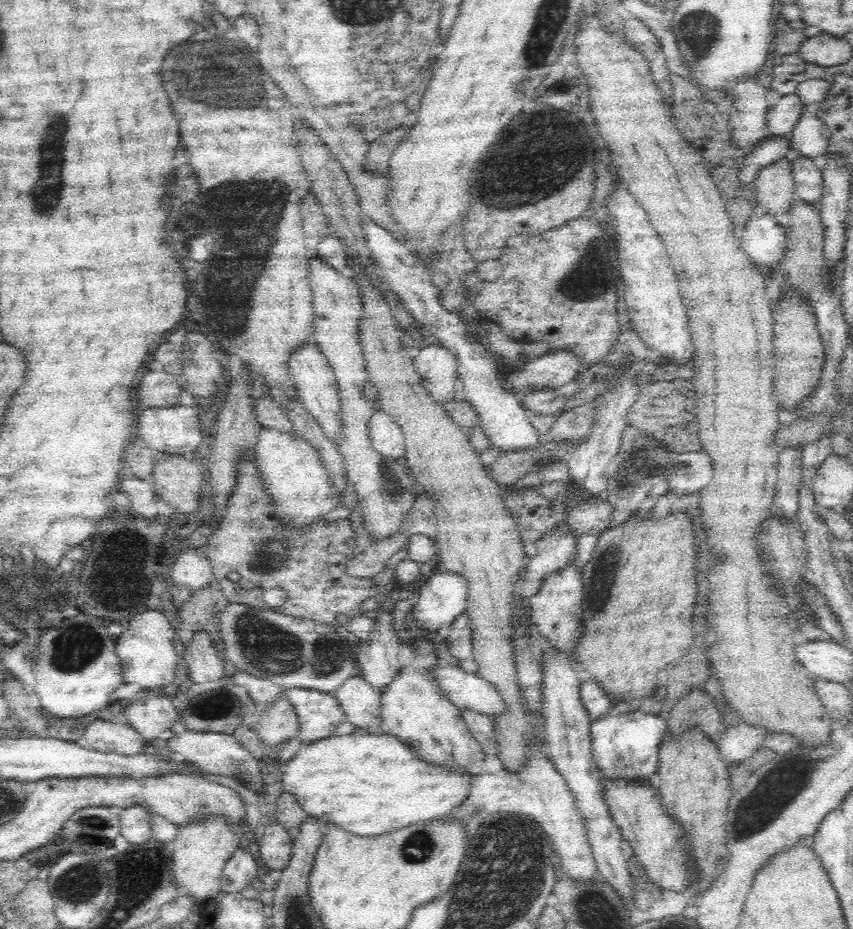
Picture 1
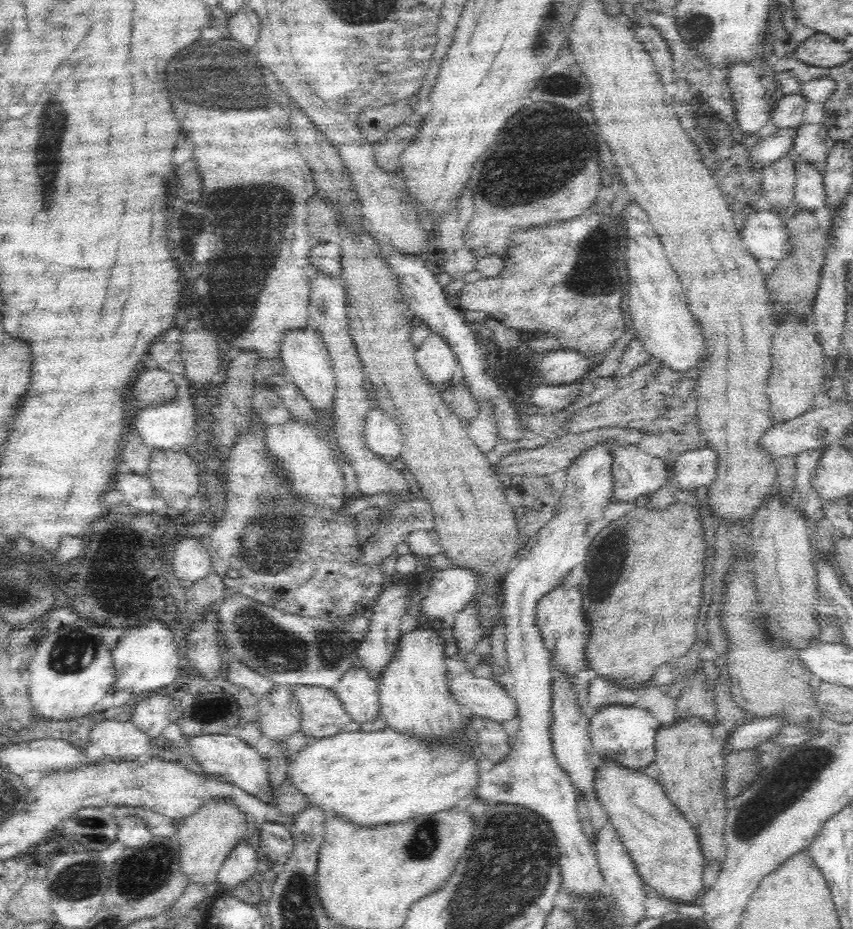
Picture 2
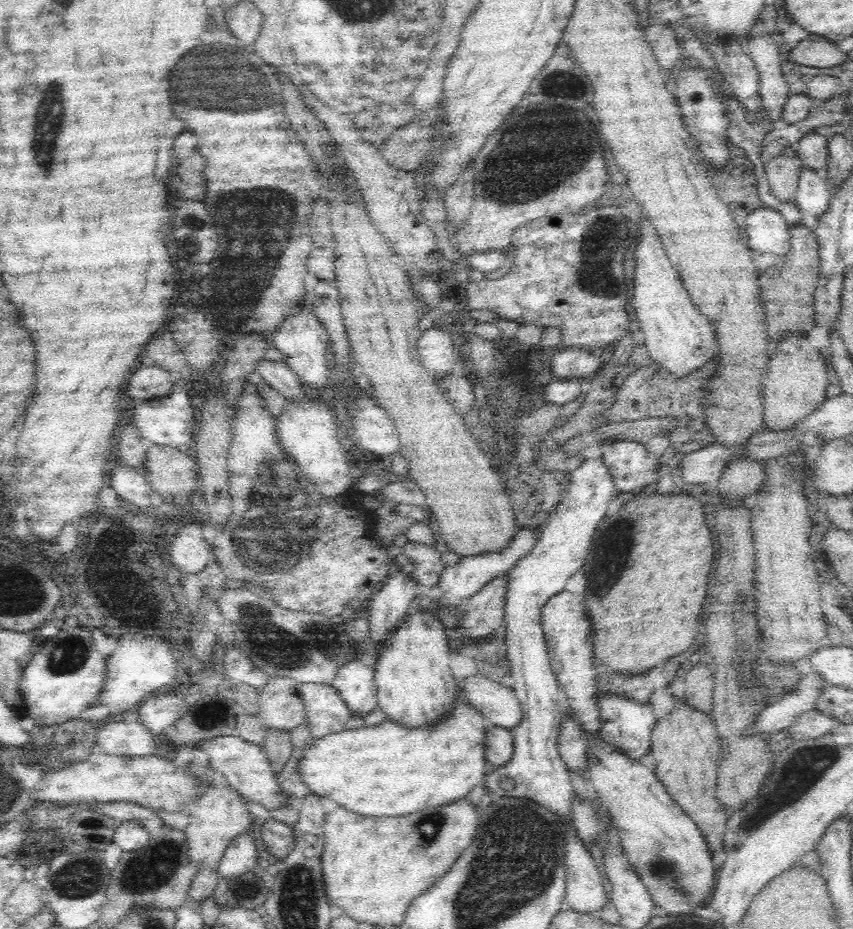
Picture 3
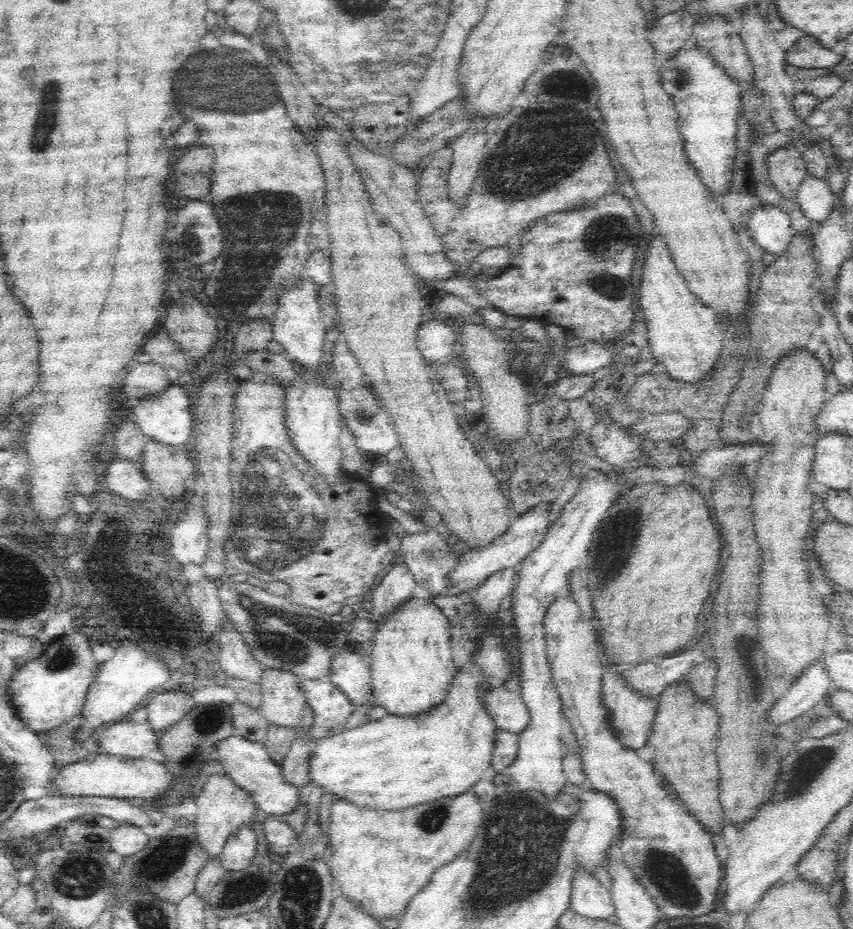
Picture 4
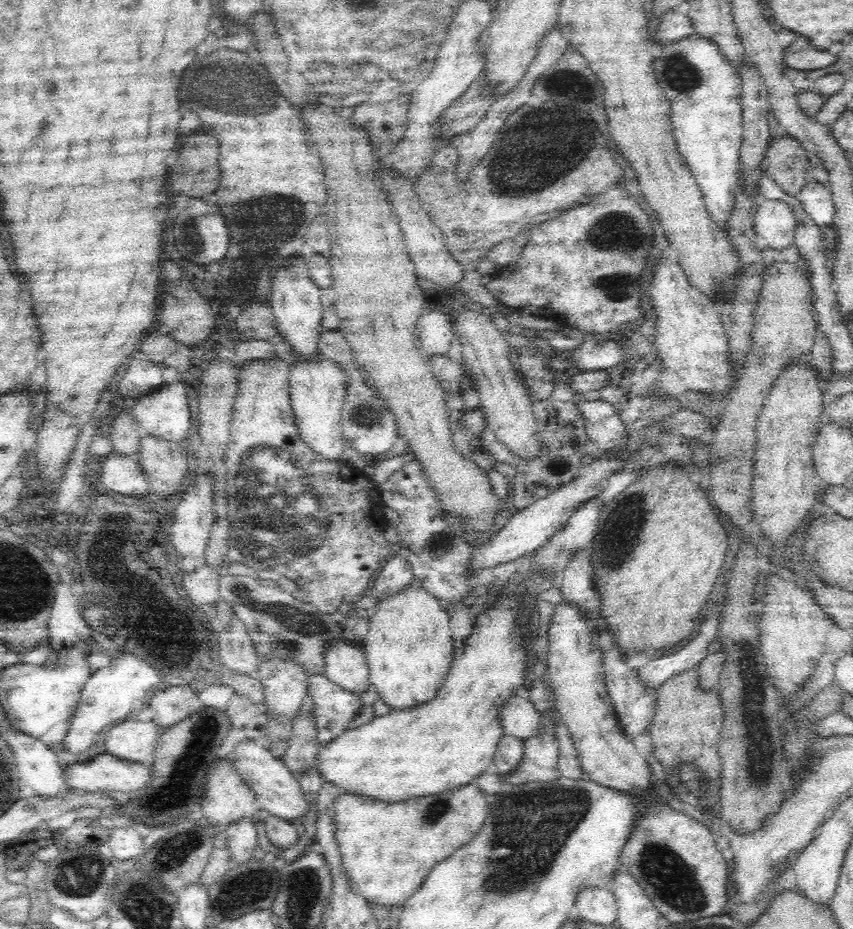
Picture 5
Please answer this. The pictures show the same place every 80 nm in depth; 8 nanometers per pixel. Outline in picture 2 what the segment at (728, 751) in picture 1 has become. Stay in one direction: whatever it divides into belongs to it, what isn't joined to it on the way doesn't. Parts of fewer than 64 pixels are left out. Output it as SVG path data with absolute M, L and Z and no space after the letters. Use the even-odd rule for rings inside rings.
M780 717L746 721L731 730L725 739L724 750L728 749L730 753L751 751L762 742L769 740L770 736L774 736L782 727Z

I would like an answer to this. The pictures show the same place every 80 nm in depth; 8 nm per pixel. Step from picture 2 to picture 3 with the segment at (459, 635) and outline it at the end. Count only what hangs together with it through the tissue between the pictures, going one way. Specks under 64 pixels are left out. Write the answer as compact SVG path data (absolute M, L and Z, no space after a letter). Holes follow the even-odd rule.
M501 574L465 600L460 635L476 643L503 625L507 584L506 574Z

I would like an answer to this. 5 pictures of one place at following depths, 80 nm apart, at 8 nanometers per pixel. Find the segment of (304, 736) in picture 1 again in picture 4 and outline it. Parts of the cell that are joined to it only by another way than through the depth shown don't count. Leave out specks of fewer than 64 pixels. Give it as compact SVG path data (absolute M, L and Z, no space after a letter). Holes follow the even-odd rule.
M302 680L306 705L313 714L313 724L309 728L309 740L316 742L327 736L346 730L346 720L352 714L352 703L331 681Z

